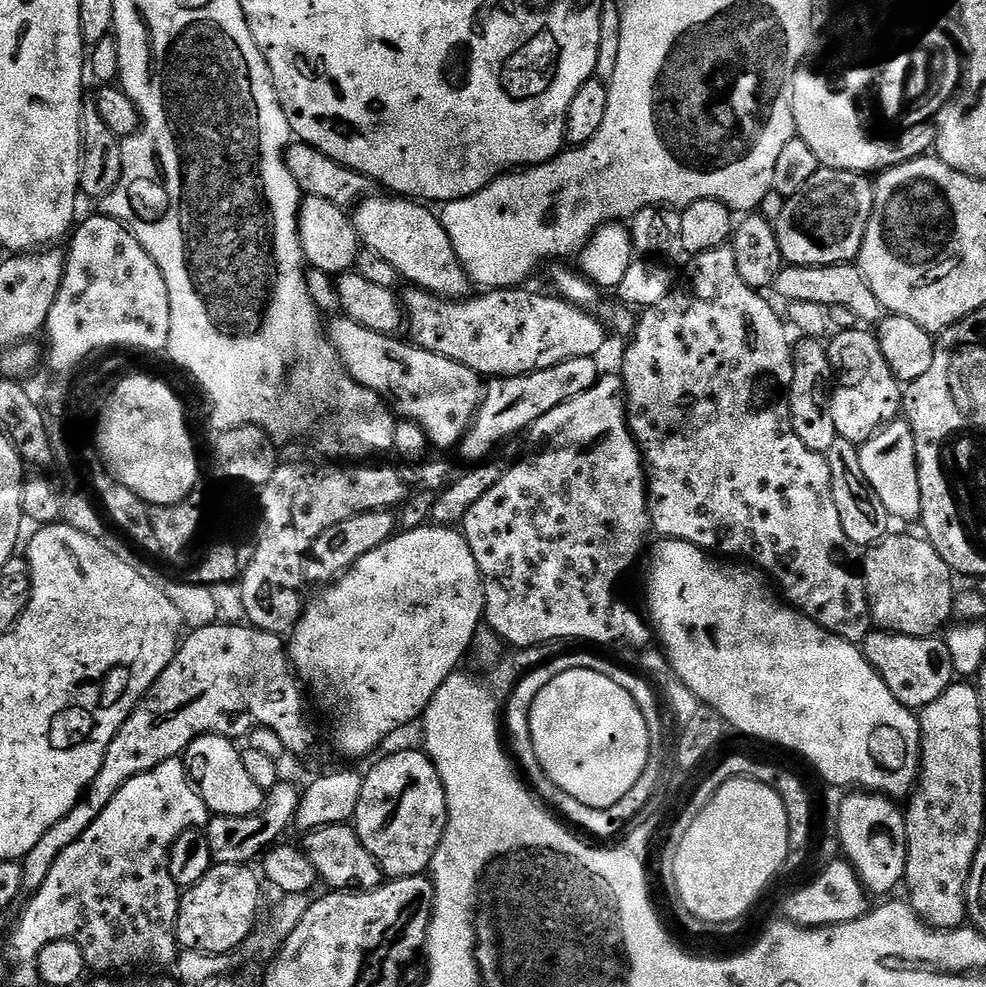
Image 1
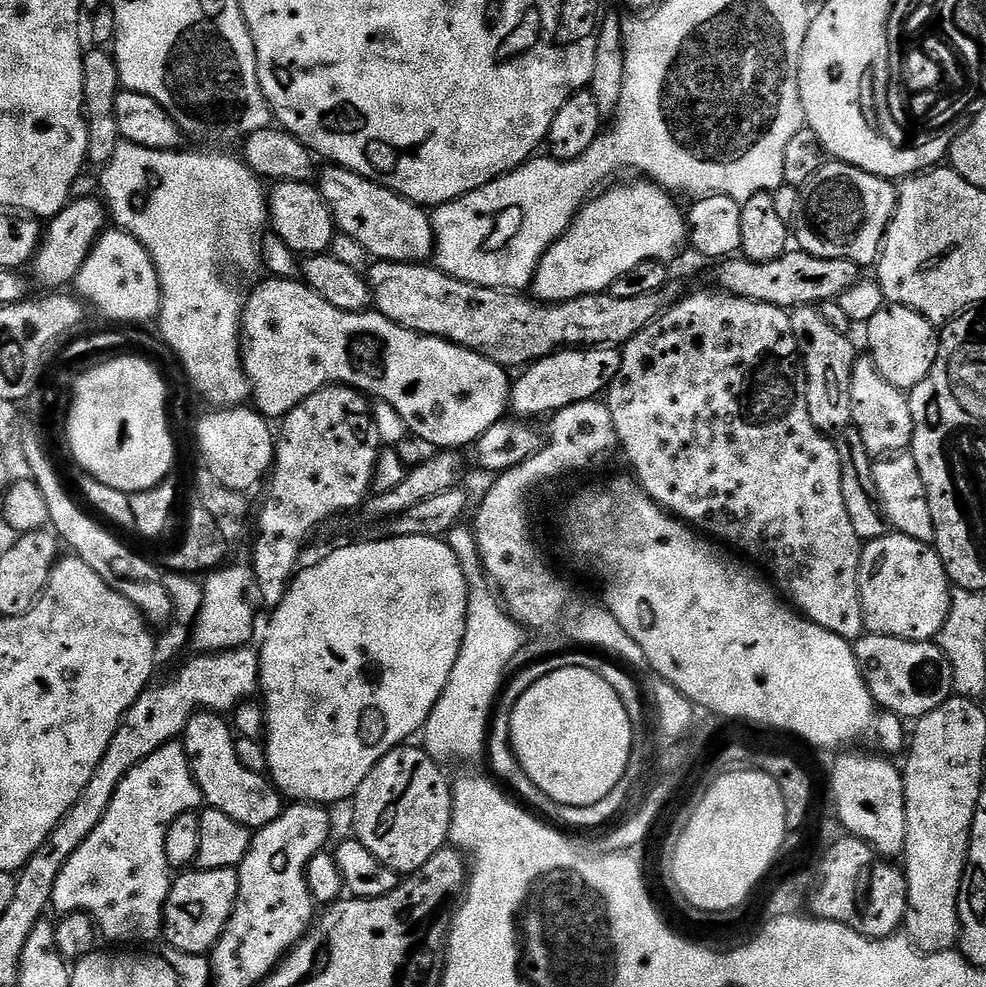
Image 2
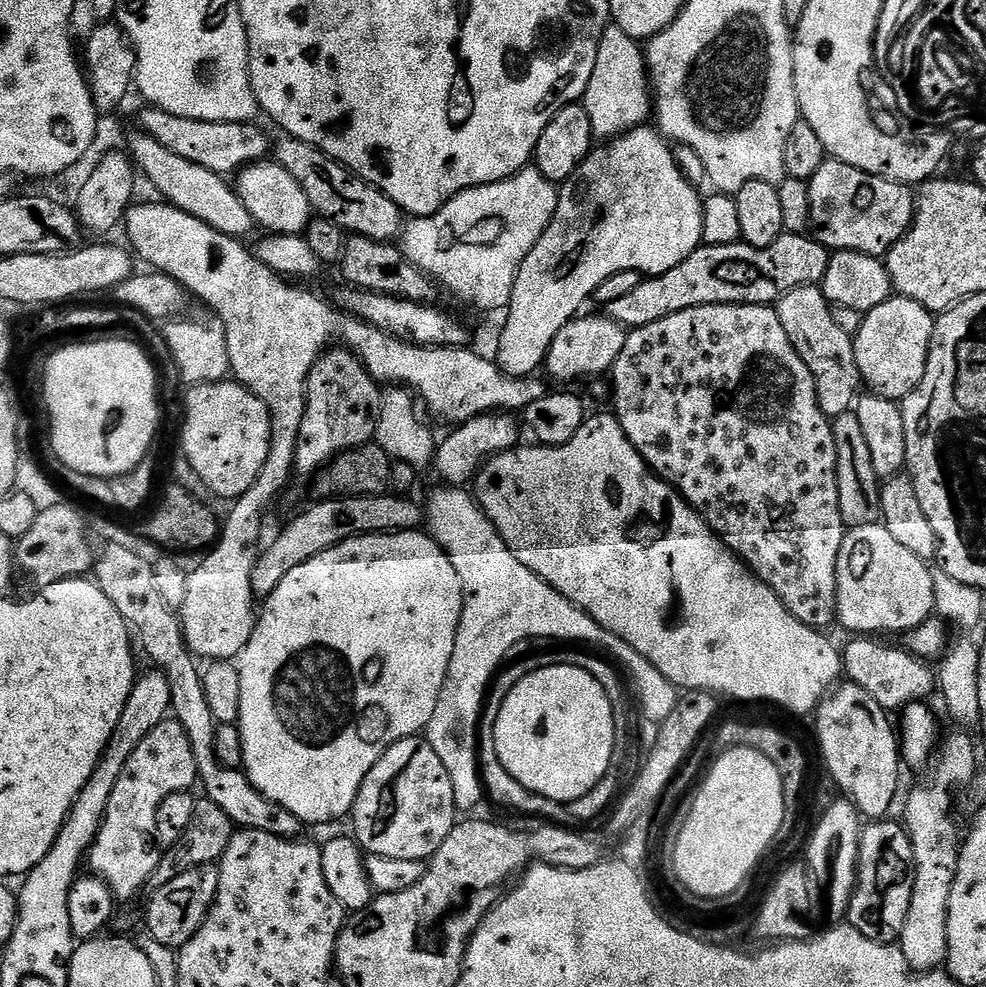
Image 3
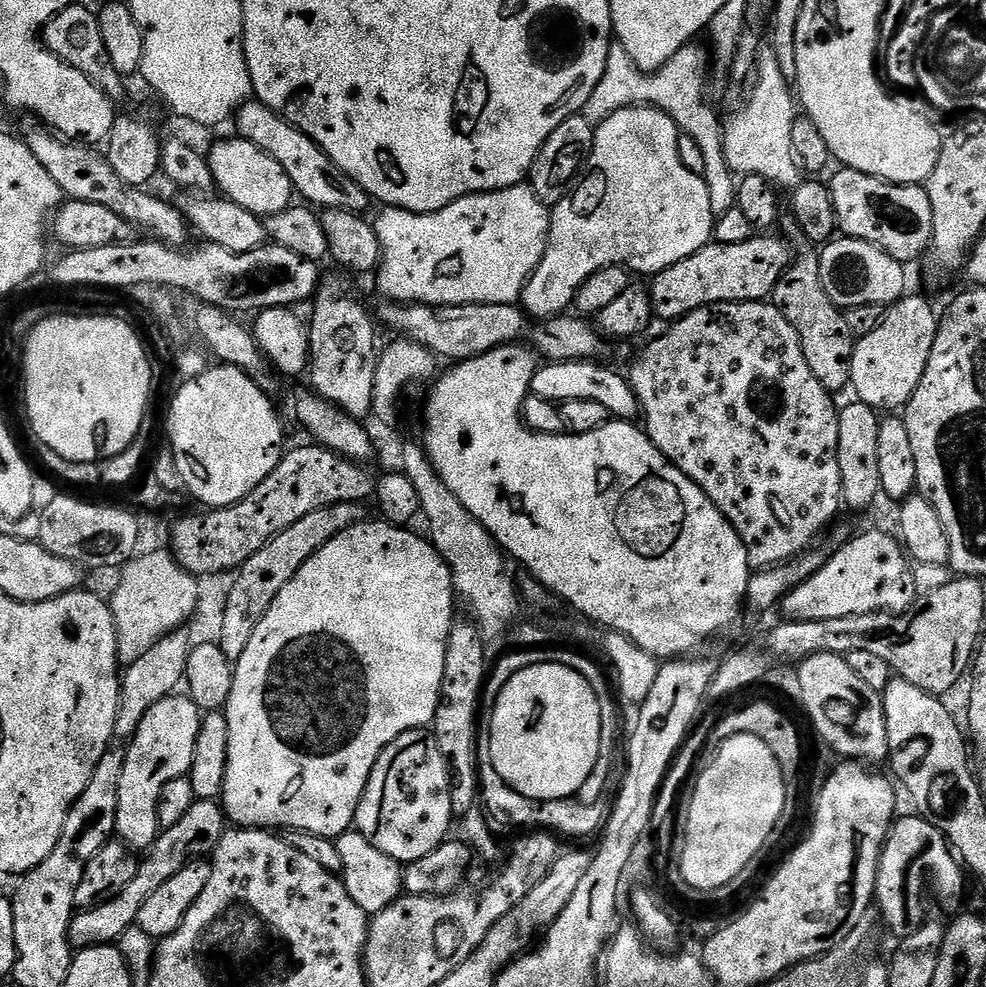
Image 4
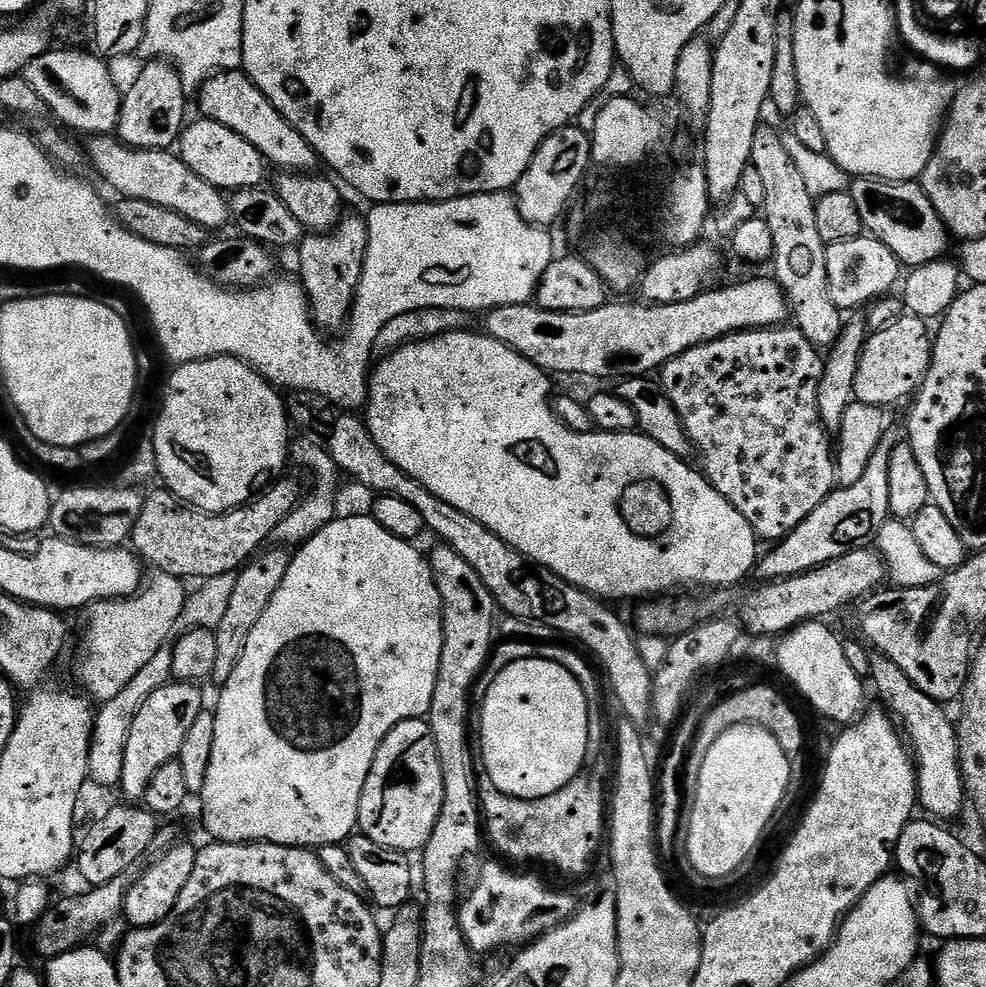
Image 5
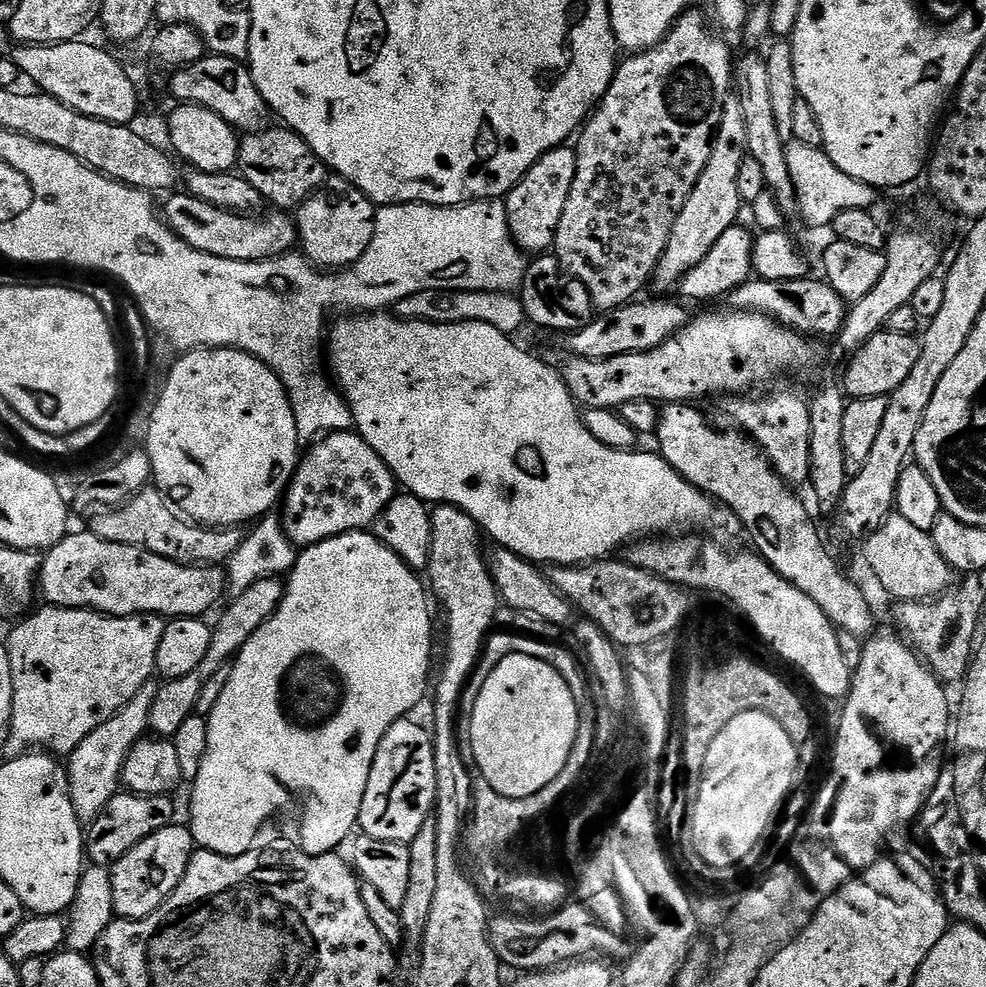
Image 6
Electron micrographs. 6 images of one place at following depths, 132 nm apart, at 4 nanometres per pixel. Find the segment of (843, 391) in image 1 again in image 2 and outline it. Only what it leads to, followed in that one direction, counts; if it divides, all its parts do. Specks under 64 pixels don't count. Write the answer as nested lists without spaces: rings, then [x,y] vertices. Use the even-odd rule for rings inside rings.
[[[870,358],[857,359],[852,366],[852,377],[848,379],[850,386],[850,410],[852,411],[851,427],[858,430],[862,436],[862,446],[866,446],[868,455],[873,458],[883,458],[898,452],[903,452],[911,445],[912,435],[914,434],[914,418],[910,414],[910,402],[905,389],[890,386],[882,374],[874,366]]]

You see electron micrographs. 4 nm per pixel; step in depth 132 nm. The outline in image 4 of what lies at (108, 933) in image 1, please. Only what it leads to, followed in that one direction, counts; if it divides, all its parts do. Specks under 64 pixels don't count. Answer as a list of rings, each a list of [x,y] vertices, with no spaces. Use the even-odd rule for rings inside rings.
[[[173,694],[162,698],[162,702],[154,702],[150,710],[142,718],[138,730],[127,741],[122,766],[122,778],[118,782],[118,818],[115,835],[133,850],[147,850],[161,831],[158,822],[158,798],[162,794],[162,786],[166,782],[174,782],[174,778],[187,776],[194,762],[194,746],[198,746],[198,730],[202,719],[202,709],[187,694]]]

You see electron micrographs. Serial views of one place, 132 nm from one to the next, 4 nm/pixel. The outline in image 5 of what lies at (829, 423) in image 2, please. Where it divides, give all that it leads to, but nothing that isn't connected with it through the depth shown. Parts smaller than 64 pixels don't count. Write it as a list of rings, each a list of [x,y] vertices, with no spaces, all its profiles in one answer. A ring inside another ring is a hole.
[[[767,126],[757,128],[750,167],[758,170],[762,187],[766,190],[762,219],[768,225],[772,239],[770,264],[776,267],[774,279],[789,302],[795,327],[817,350],[827,350],[840,337],[845,321],[840,320],[842,309],[834,306],[828,293],[826,245],[822,238],[818,238],[818,226],[814,219],[816,200],[810,190],[806,190],[806,182],[798,166],[794,166],[794,158],[790,158],[781,133],[776,133],[774,129]]]

